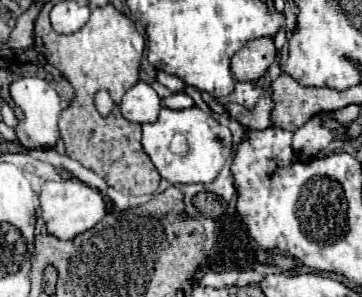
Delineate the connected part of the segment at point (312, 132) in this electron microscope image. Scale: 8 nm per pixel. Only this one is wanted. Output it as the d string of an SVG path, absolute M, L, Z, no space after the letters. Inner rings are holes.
M312 116L300 130L294 132L292 148L296 154L304 154L310 160L318 154L318 150L324 150L332 138L332 132L328 128L322 128L320 118Z

